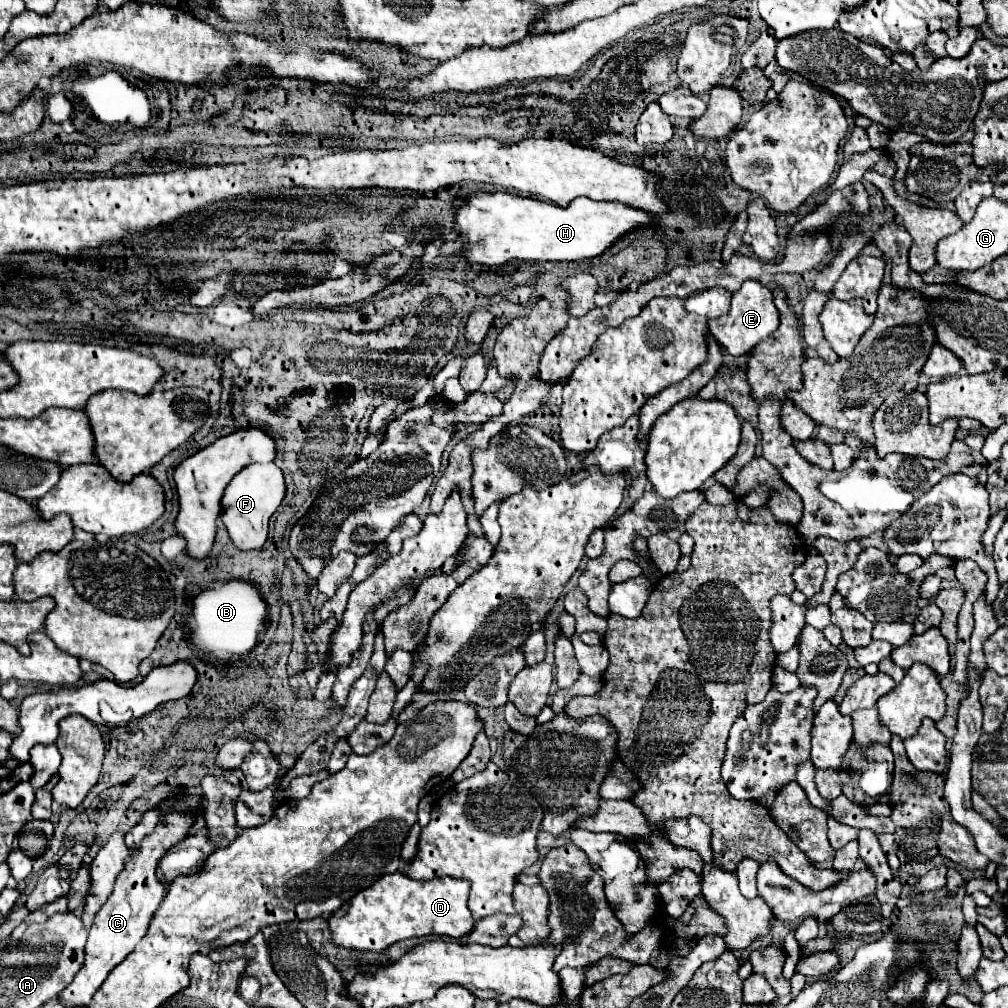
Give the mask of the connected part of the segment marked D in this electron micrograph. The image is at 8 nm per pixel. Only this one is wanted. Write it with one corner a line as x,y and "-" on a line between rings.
396,871
344,903
330,917
330,931
336,945
358,951
384,951
396,941
426,935
448,935
460,939
474,929
474,917
466,907
468,891
470,881
466,879
440,877
416,881

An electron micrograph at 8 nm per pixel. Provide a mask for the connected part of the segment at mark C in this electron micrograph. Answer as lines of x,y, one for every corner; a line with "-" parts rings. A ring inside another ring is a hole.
170,809
168,815
164,817
164,821
156,825
154,833
144,837
140,841
140,845
136,845
132,849
132,857
124,865
120,875
116,877
116,883
114,883
112,893
108,895
108,901
102,905
102,909
94,917
94,925
90,929
88,943
86,943
86,961
80,967
74,981
68,985
68,989
64,989
64,993
60,993
60,999
66,1005
72,1007
72,1005
90,1003
96,989
100,989
100,985
104,983
108,973
120,961
124,961
126,955
132,953
136,943
146,935
150,919
154,917
156,909
160,907
164,893
168,893
168,885
156,877
158,861
172,845
176,845
190,833
190,827
194,825
192,815
196,815
192,809
188,809
188,811

